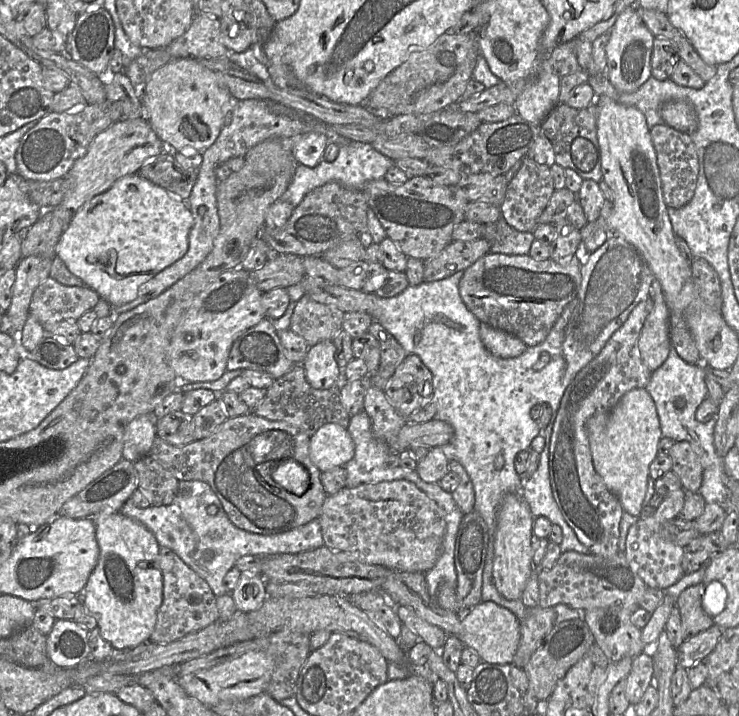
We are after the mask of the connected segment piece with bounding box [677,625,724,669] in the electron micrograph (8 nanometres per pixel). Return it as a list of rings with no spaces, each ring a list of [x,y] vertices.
[[[712,625],[707,630],[685,640],[678,648],[677,665],[689,669],[697,662],[705,661],[717,645],[723,631],[718,625]]]

